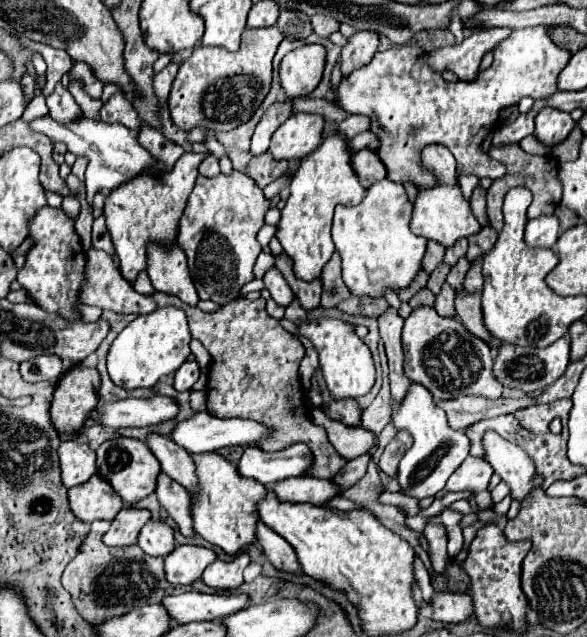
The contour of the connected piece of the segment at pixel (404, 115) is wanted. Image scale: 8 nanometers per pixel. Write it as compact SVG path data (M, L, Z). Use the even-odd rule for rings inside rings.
M535 26L535 28L519 28L515 30L507 40L503 40L495 50L493 50L493 64L491 68L479 72L479 76L471 82L445 82L439 72L435 72L427 60L425 52L417 44L405 44L405 46L393 46L385 52L377 52L375 58L363 66L357 68L349 78L341 80L341 86L337 90L337 96L349 114L361 114L369 118L369 132L373 132L379 140L377 156L387 168L387 178L395 182L409 182L417 190L419 188L435 188L435 176L419 164L421 160L421 150L427 144L443 144L451 150L451 154L457 160L457 176L461 174L475 174L477 178L503 178L505 176L505 166L497 160L493 160L489 154L483 152L481 144L493 134L499 122L499 114L513 106L519 104L523 96L529 96L533 100L549 98L557 92L557 76L559 72L567 66L569 54L555 46L551 38L547 36L545 26Z

